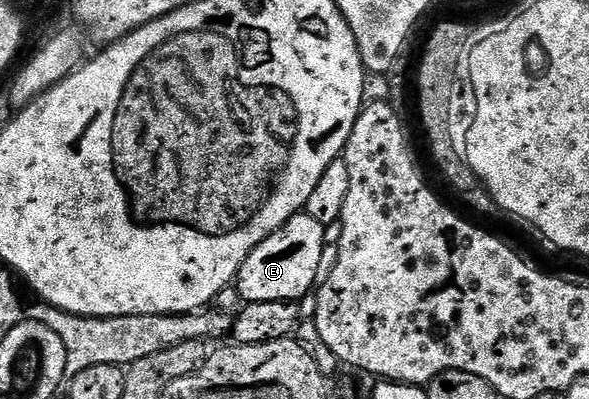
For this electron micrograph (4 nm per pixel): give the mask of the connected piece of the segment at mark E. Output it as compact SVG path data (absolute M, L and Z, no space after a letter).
M300 211L290 217L283 228L265 238L239 268L237 288L244 302L298 302L306 293L312 292L324 268L323 233L325 227L317 223L317 219Z

